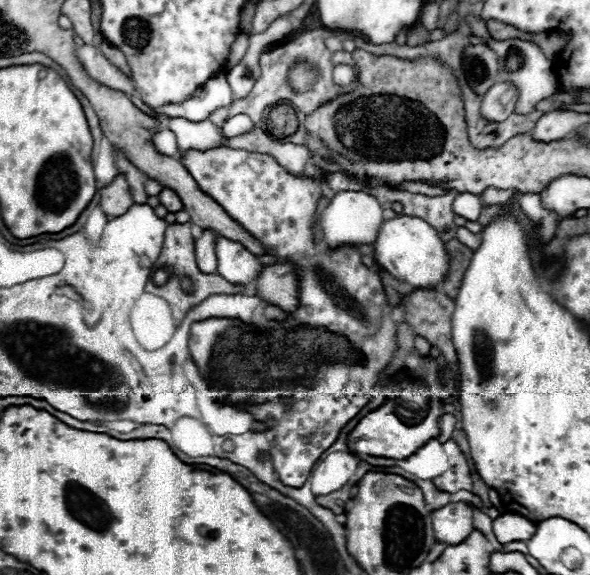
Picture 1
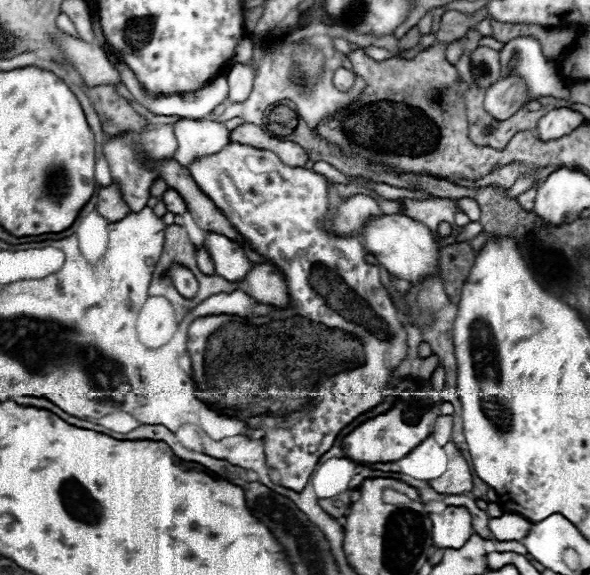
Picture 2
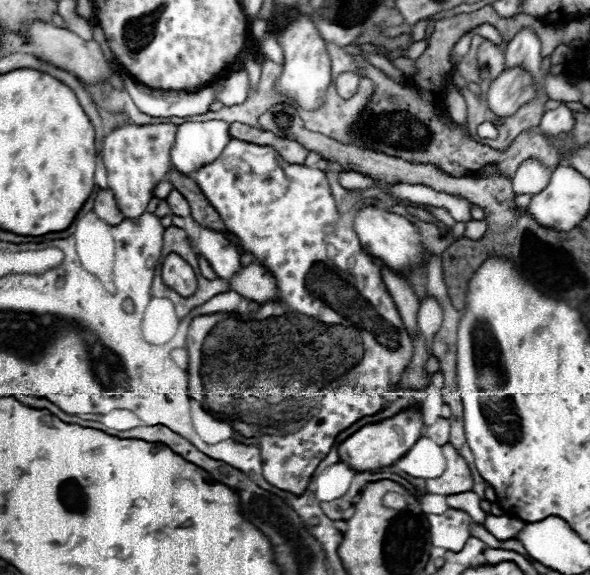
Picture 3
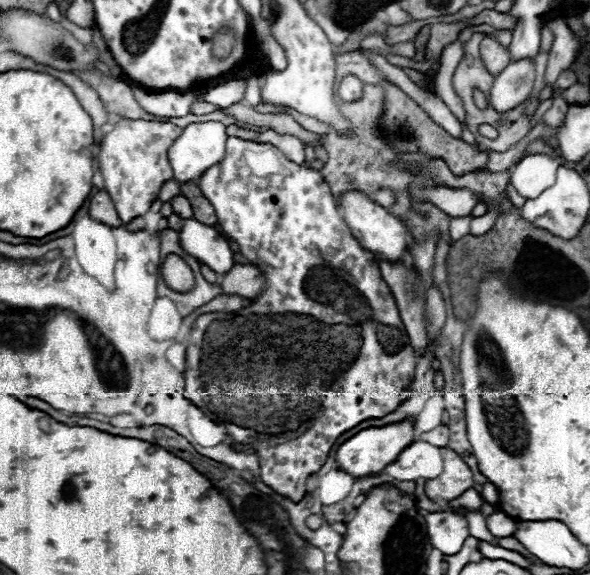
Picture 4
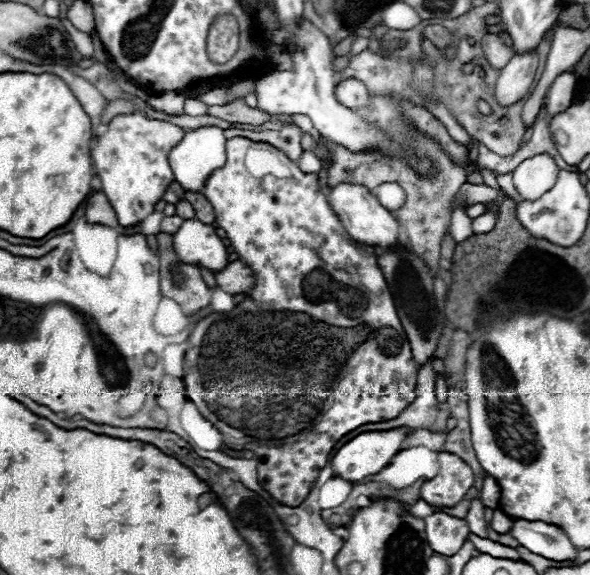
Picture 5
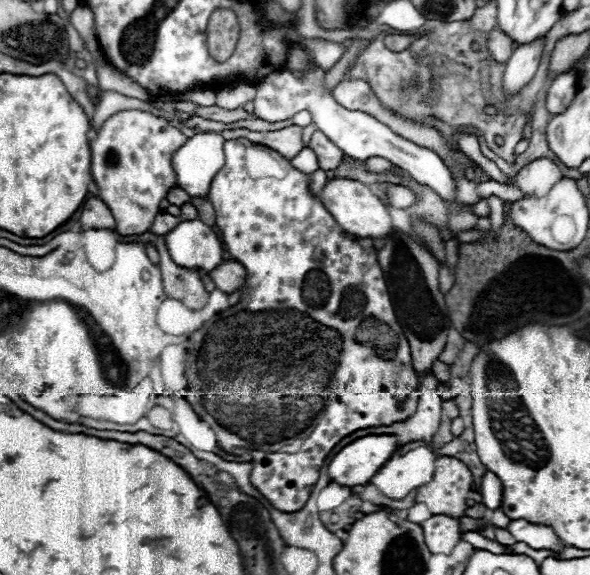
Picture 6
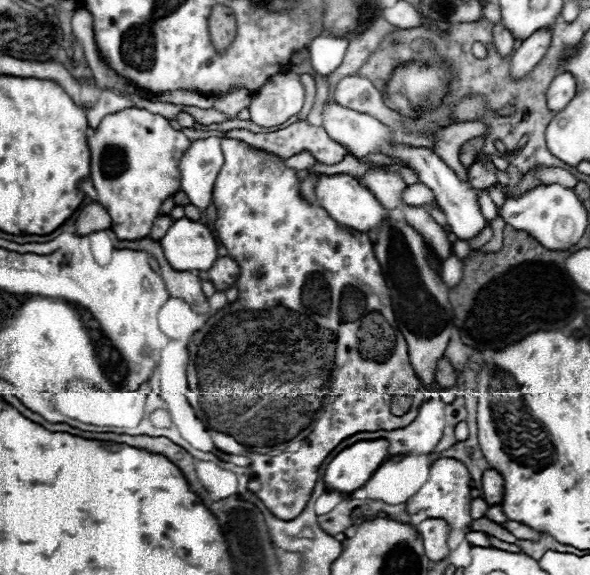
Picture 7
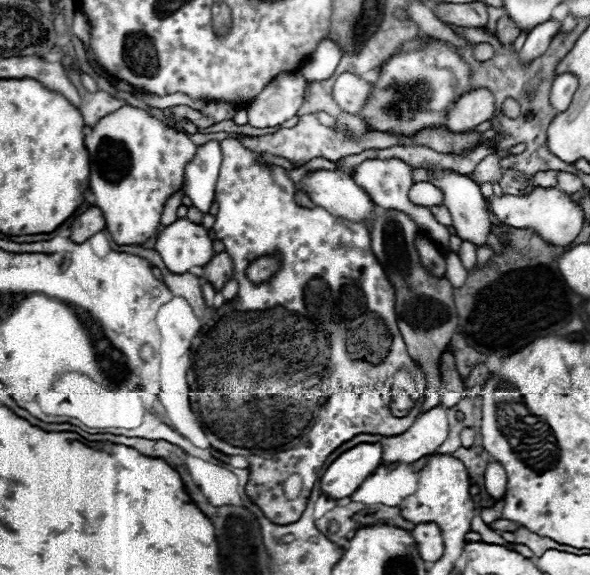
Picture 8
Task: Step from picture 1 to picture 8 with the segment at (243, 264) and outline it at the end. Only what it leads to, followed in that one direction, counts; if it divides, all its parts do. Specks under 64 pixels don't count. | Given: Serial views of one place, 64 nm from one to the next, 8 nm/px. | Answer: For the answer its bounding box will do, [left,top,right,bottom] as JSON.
[154,218,214,274]

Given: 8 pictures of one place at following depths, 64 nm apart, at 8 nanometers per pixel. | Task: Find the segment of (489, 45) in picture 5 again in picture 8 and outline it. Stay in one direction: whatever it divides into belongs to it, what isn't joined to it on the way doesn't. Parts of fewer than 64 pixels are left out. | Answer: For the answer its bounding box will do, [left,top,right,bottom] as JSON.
[496,16,520,44]

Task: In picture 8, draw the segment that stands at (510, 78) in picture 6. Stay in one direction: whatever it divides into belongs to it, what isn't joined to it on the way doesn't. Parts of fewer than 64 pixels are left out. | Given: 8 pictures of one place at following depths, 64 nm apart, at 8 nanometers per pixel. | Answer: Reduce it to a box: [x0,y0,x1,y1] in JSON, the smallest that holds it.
[520,18,560,62]

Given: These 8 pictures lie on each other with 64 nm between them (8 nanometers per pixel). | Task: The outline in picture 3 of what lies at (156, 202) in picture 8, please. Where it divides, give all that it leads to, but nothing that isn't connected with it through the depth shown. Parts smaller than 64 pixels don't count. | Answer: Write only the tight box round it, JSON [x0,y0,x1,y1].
[100,124,174,218]

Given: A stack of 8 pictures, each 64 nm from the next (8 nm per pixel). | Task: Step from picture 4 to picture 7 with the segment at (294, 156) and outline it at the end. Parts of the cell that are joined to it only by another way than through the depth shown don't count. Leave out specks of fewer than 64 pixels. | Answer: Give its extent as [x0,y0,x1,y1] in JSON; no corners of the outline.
[228,120,350,164]

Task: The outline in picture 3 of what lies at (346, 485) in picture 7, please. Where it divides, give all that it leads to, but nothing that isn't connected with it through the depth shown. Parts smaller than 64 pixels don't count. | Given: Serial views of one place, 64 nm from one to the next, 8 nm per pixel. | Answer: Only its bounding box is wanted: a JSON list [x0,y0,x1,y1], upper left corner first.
[338,410,422,472]

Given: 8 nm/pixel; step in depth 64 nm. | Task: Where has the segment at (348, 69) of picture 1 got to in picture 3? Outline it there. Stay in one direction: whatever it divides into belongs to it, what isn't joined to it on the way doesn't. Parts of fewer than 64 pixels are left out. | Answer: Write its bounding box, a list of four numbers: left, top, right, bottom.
[336,72,360,100]

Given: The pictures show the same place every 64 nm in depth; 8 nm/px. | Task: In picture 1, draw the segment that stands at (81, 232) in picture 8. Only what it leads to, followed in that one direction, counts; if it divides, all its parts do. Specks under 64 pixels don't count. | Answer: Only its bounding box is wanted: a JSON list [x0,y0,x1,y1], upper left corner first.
[100,176,134,218]

